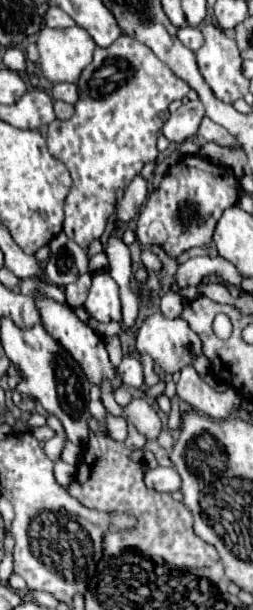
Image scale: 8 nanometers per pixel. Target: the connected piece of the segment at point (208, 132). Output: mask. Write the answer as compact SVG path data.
M203 118L197 136L203 138L203 140L207 140L207 142L217 142L221 146L235 146L233 136L223 126L217 126L215 122L211 122L209 118Z

